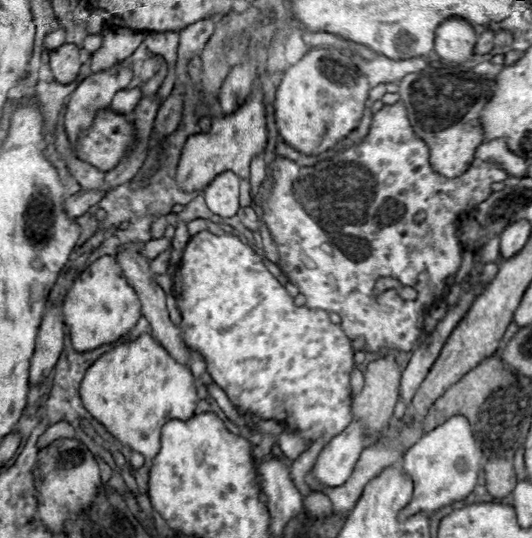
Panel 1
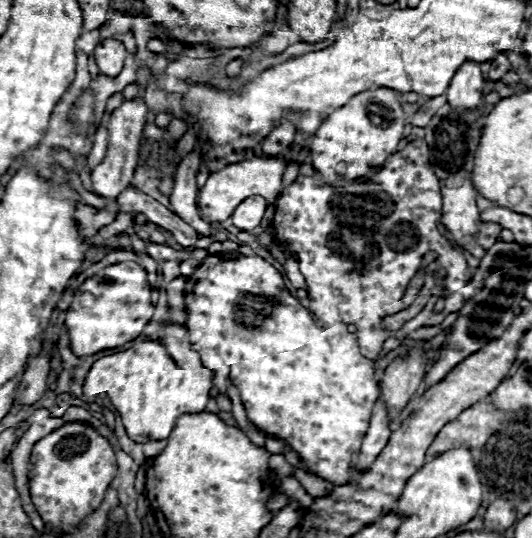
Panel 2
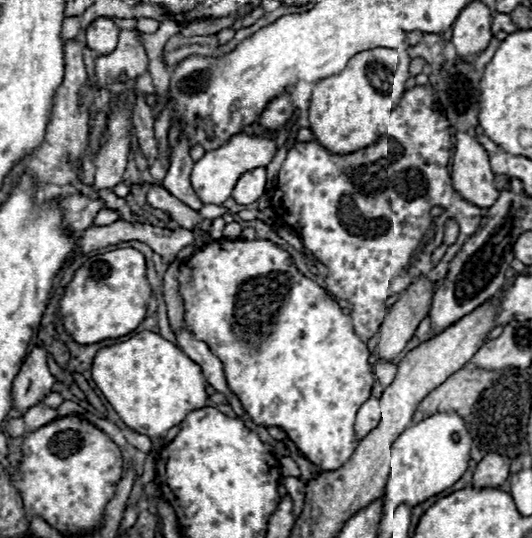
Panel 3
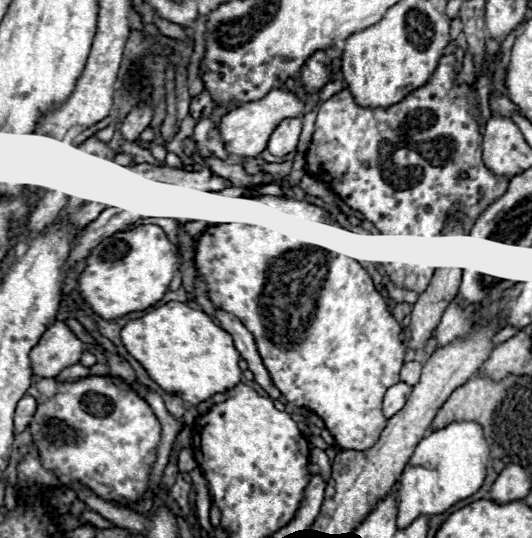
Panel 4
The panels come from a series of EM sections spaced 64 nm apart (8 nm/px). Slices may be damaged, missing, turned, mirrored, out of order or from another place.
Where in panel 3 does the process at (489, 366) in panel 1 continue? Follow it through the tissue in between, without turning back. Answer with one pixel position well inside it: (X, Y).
(495, 405)

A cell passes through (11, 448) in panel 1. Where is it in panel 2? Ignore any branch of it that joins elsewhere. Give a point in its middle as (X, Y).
(5, 442)

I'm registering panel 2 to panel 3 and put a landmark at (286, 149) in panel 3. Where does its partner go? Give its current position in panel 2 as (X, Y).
(285, 180)

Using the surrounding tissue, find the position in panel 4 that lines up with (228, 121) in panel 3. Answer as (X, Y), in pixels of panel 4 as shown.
(267, 70)

